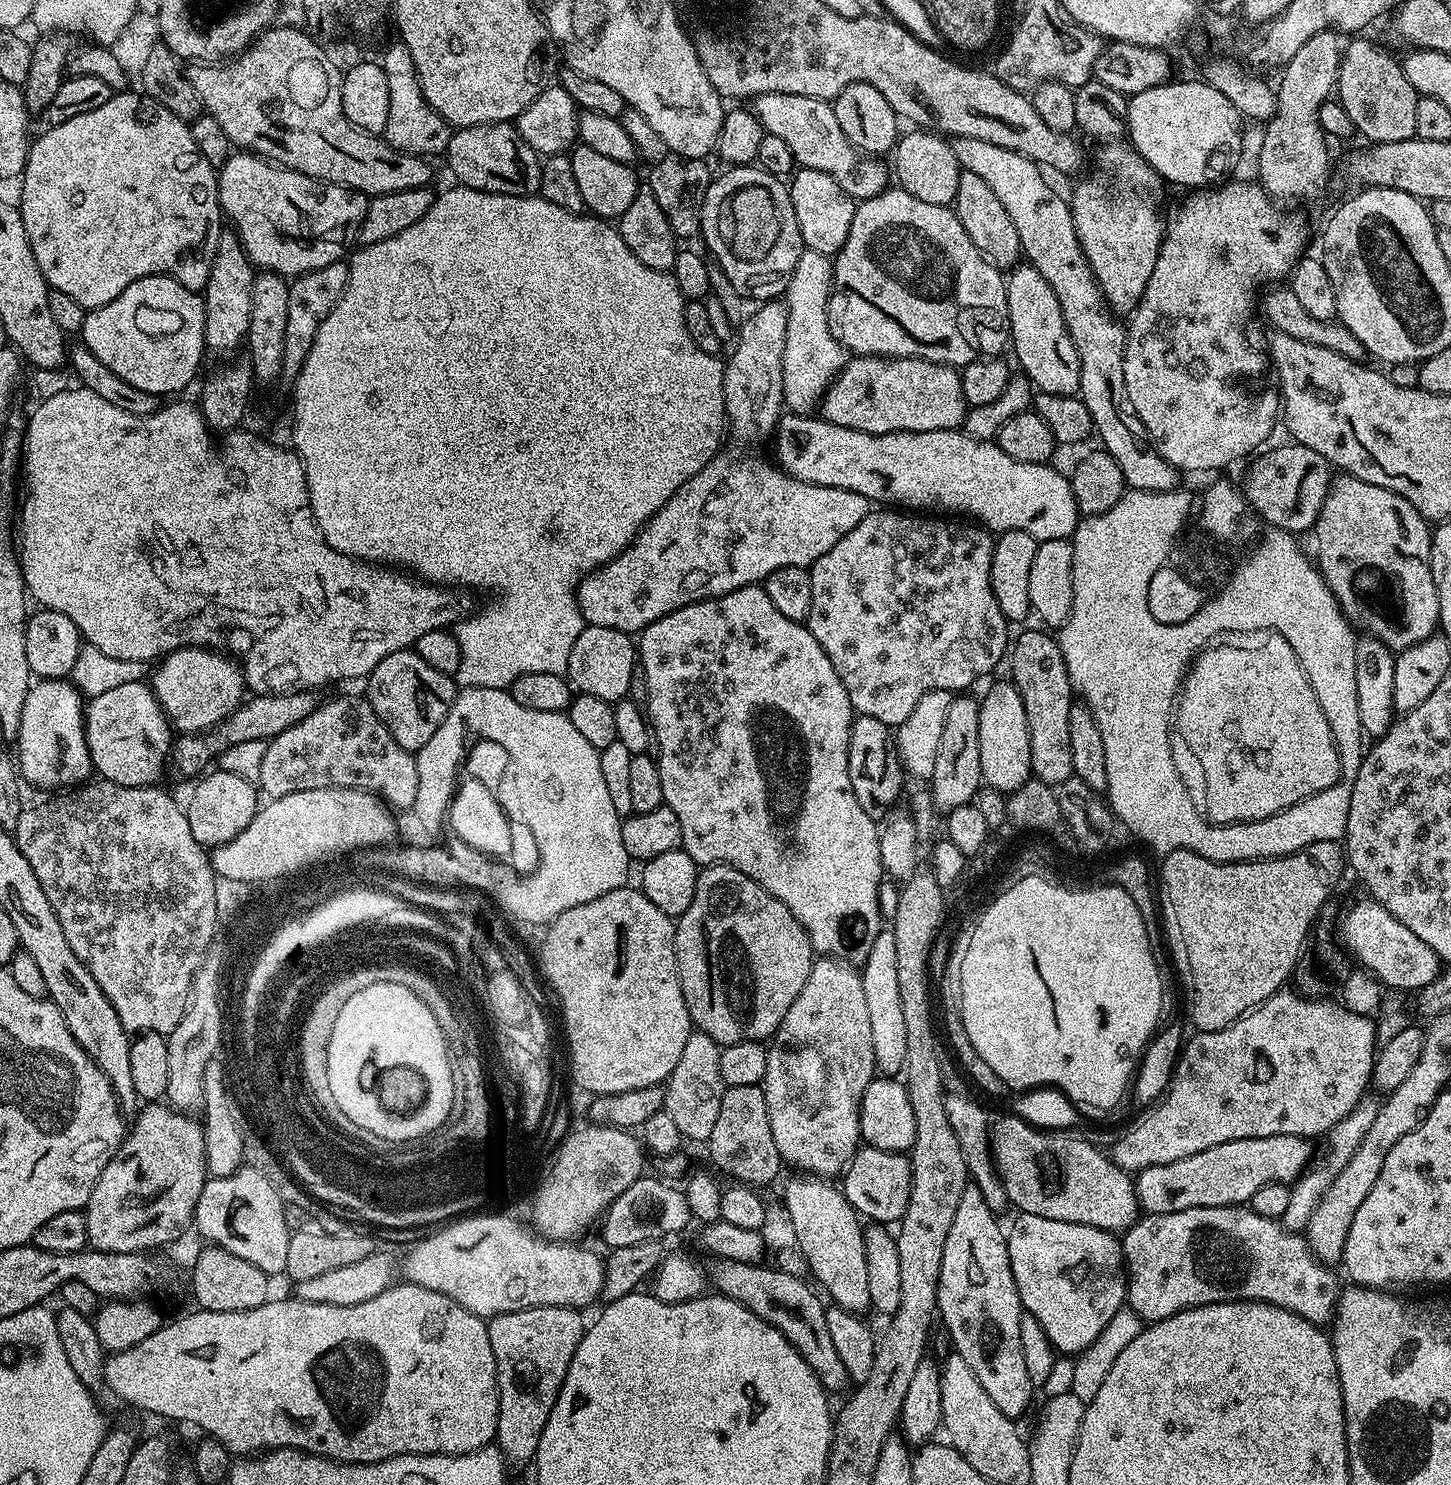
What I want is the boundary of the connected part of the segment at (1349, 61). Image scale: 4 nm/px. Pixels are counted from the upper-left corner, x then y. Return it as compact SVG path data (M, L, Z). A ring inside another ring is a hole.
M1352 38L1343 45L1340 72L1336 75L1335 95L1350 116L1355 131L1372 144L1402 142L1415 137L1414 109L1418 106L1418 93L1406 78L1404 65L1372 40Z

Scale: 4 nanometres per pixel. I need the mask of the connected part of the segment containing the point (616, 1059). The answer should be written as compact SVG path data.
M625 886L618 890L610 890L610 894L602 894L602 898L594 898L594 902L586 902L582 906L574 906L547 925L544 945L538 954L538 968L546 981L547 987L560 995L560 1008L564 1011L564 1032L568 1035L568 1056L572 1059L572 1076L576 1084L593 1097L613 1096L628 1090L642 1090L663 1085L668 1076L678 1066L678 1058L682 1058L682 1049L686 1047L686 1038L694 1031L694 1025L682 994L680 975L676 969L676 925L673 917L668 916L646 894L636 886Z

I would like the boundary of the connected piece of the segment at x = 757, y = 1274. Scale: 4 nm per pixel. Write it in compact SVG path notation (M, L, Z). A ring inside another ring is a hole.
M717 1259L715 1263L716 1269L713 1272L711 1269L710 1272L710 1284L711 1287L712 1284L716 1287L713 1289L719 1295L746 1306L751 1312L758 1314L758 1318L777 1328L812 1367L825 1392L835 1394L844 1387L849 1387L846 1366L842 1366L842 1358L838 1358L838 1349L830 1338L830 1329L826 1327L825 1301L816 1297L817 1289L805 1277L786 1274L775 1266L767 1268L767 1263L764 1262L747 1264Z

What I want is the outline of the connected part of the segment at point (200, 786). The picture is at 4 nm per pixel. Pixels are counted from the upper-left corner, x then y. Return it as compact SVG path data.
M219 770L212 771L201 775L195 781L196 789L193 790L188 804L186 803L190 834L194 834L198 843L208 850L217 848L219 844L230 842L246 826L250 826L250 822L258 811L257 785L246 782L246 778L237 778L235 774L226 774Z

